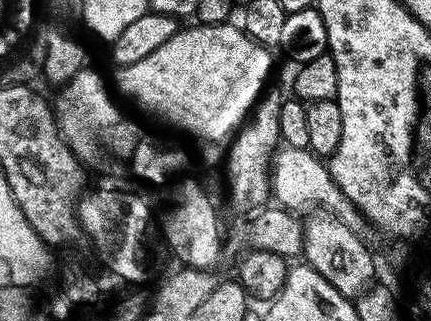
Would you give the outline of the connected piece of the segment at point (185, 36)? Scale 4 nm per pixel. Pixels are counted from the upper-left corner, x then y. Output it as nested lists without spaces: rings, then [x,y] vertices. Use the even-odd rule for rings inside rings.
[[[227,21],[218,24],[193,25],[194,27],[183,26],[160,49],[155,49],[153,53],[148,53],[148,57],[143,57],[141,61],[136,61],[136,65],[119,67],[111,70],[111,75],[101,75],[98,71],[83,69],[76,77],[72,77],[61,88],[58,100],[53,100],[54,118],[58,121],[58,127],[62,131],[66,144],[70,146],[70,152],[80,160],[87,168],[99,167],[102,171],[127,171],[130,175],[135,175],[138,179],[162,179],[165,175],[174,175],[177,171],[182,171],[193,159],[203,159],[206,163],[214,163],[223,158],[231,139],[235,132],[246,122],[247,116],[258,103],[270,82],[270,70],[274,67],[274,59],[271,48],[260,45],[248,37],[241,26]]]

